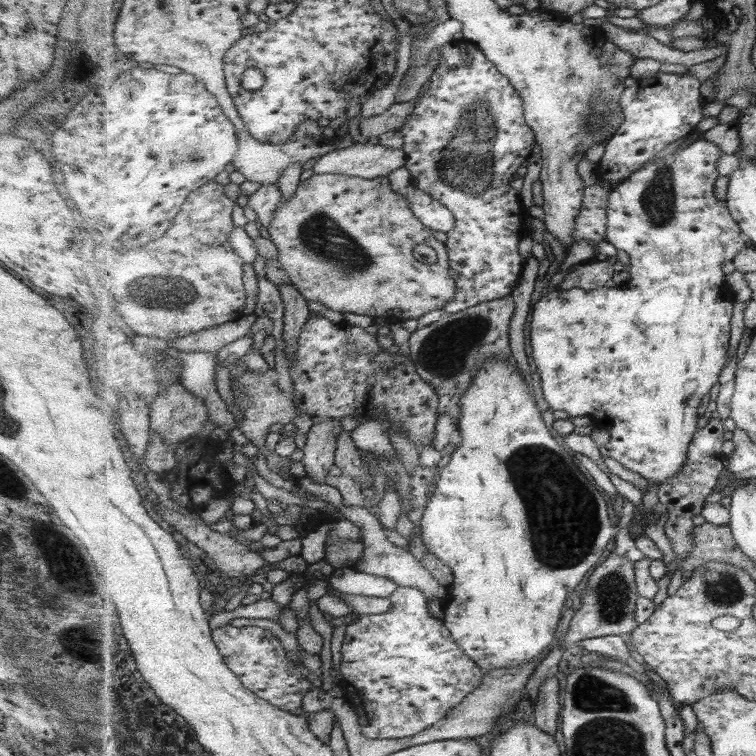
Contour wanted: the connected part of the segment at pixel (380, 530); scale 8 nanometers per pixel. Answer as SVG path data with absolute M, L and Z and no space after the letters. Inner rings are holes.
M307 476L296 479L296 484L304 488L306 491L313 493L319 499L334 506L343 516L343 518L353 522L355 526L361 528L361 540L365 544L365 552L360 560L355 564L354 568L359 572L372 574L373 576L381 576L390 578L400 587L408 586L416 588L426 594L431 600L449 601L451 596L449 587L442 586L439 581L425 568L425 565L417 560L411 552L395 546L389 538L387 538L386 530L381 526L378 516L371 512L368 508L360 506L347 506L343 504L341 492L335 487L321 485L313 482Z

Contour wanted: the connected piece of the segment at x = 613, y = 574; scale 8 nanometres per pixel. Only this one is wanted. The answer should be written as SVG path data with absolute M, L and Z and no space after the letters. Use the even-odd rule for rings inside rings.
M611 553L603 564L594 569L586 588L586 595L579 598L582 605L571 621L569 632L564 638L557 638L552 646L565 646L567 643L575 644L580 640L609 635L625 636L639 626L635 622L635 606L639 596L635 584L635 562Z

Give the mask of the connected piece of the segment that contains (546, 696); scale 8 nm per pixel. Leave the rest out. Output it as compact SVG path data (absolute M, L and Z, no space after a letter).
M555 677L545 680L541 685L539 697L533 705L534 724L551 735L559 730L561 716L561 686Z

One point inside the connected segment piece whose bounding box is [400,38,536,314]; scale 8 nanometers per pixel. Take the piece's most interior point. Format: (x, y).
(467, 136)

